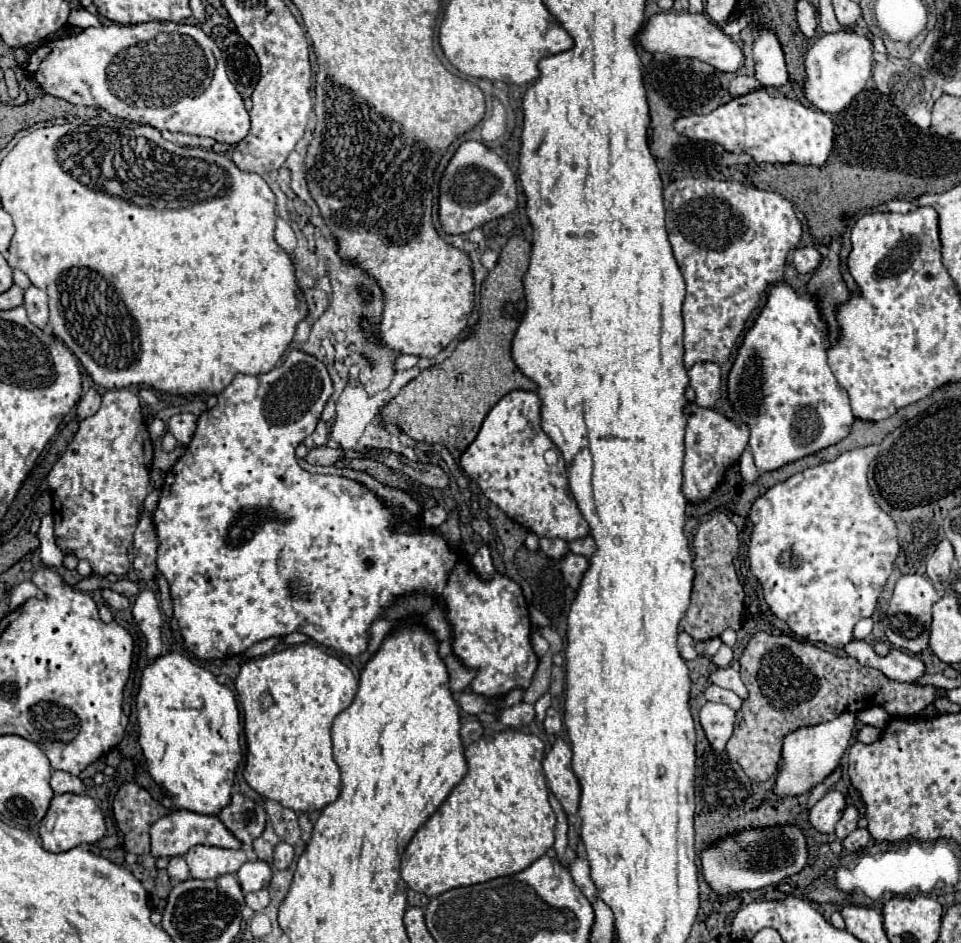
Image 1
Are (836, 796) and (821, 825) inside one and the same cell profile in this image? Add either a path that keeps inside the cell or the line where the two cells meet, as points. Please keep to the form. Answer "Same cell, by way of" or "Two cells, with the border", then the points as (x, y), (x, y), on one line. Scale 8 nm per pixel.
Same cell, by way of (828, 817)

